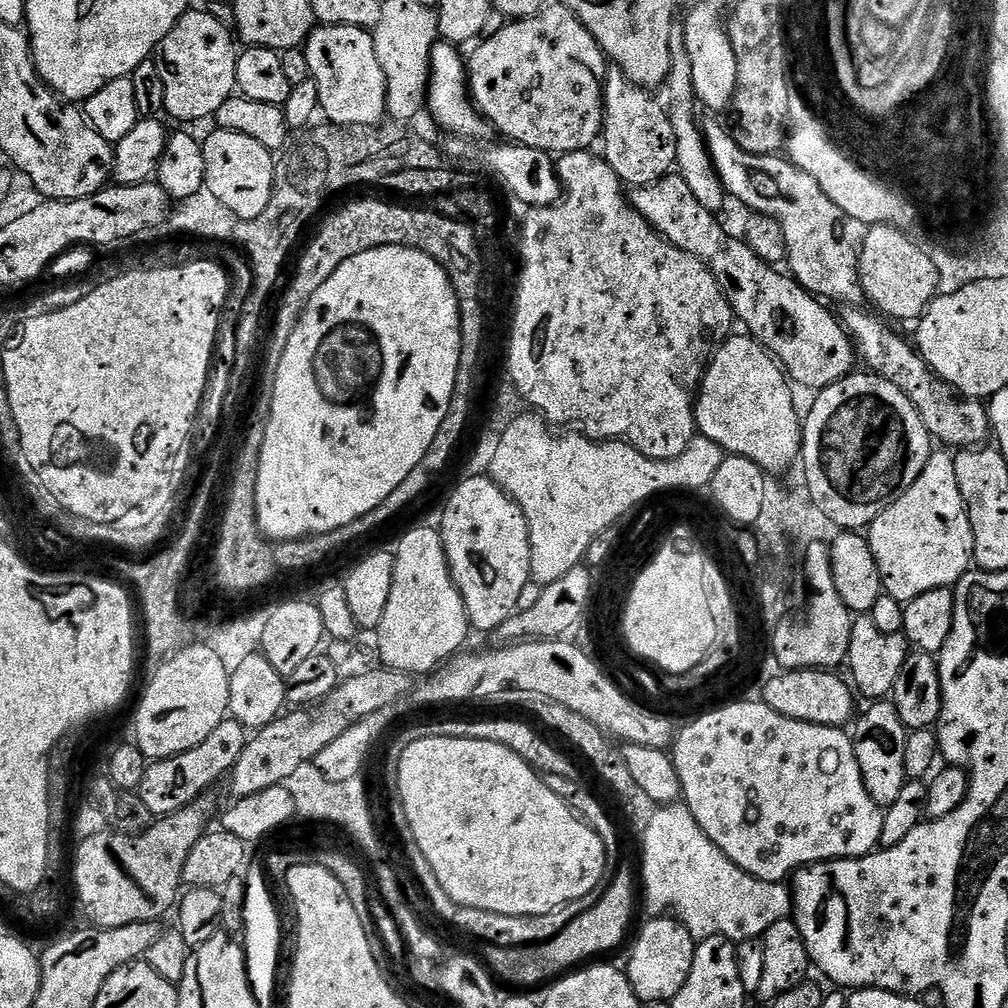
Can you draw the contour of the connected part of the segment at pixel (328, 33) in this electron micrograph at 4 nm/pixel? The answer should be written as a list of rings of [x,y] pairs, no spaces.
[[[325,24],[313,27],[312,33],[302,45],[302,51],[311,80],[317,84],[319,111],[324,111],[323,119],[329,124],[338,124],[342,128],[364,130],[380,119],[385,119],[384,91],[386,82],[382,70],[378,66],[378,58],[374,54],[372,33],[366,28],[355,28],[345,24]]]

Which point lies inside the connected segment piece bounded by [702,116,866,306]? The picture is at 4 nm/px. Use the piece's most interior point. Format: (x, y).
(824, 257)

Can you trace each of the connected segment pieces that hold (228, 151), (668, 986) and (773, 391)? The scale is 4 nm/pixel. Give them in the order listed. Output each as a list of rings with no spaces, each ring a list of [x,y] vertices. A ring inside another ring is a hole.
[[[212,130],[208,137],[203,137],[202,147],[204,149],[204,188],[211,199],[218,199],[227,209],[240,220],[253,220],[262,214],[270,202],[272,183],[274,182],[273,153],[262,142],[254,142],[254,138],[246,138],[246,134],[234,134],[233,132],[222,132]]]
[[[652,918],[640,928],[640,933],[631,941],[632,953],[628,956],[628,981],[639,998],[641,1005],[647,1006],[650,1002],[671,1002],[678,990],[686,986],[686,978],[690,978],[690,966],[694,962],[694,950],[697,941],[671,918]]]
[[[747,334],[736,335],[729,335],[708,361],[694,400],[695,427],[703,439],[714,442],[725,453],[741,456],[758,465],[765,474],[784,472],[792,463],[797,463],[802,443],[802,420],[799,415],[796,417],[796,404],[792,401],[791,392],[793,389],[786,379],[784,369],[769,356],[759,340]]]

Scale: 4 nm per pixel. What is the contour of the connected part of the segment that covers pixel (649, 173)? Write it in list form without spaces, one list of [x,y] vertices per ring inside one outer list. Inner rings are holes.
[[[609,67],[604,76],[604,130],[602,159],[628,186],[643,186],[658,182],[676,168],[674,127],[667,107],[652,97],[647,88],[641,88],[623,69]]]

